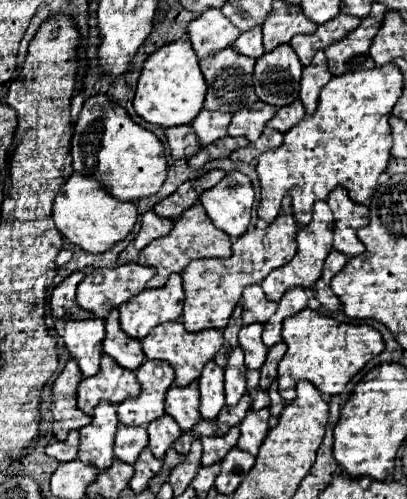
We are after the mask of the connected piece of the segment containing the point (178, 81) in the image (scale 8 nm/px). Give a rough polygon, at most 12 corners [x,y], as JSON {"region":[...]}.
{"region":[[191,42],[145,60],[133,108],[161,128],[191,124],[207,84]]}

